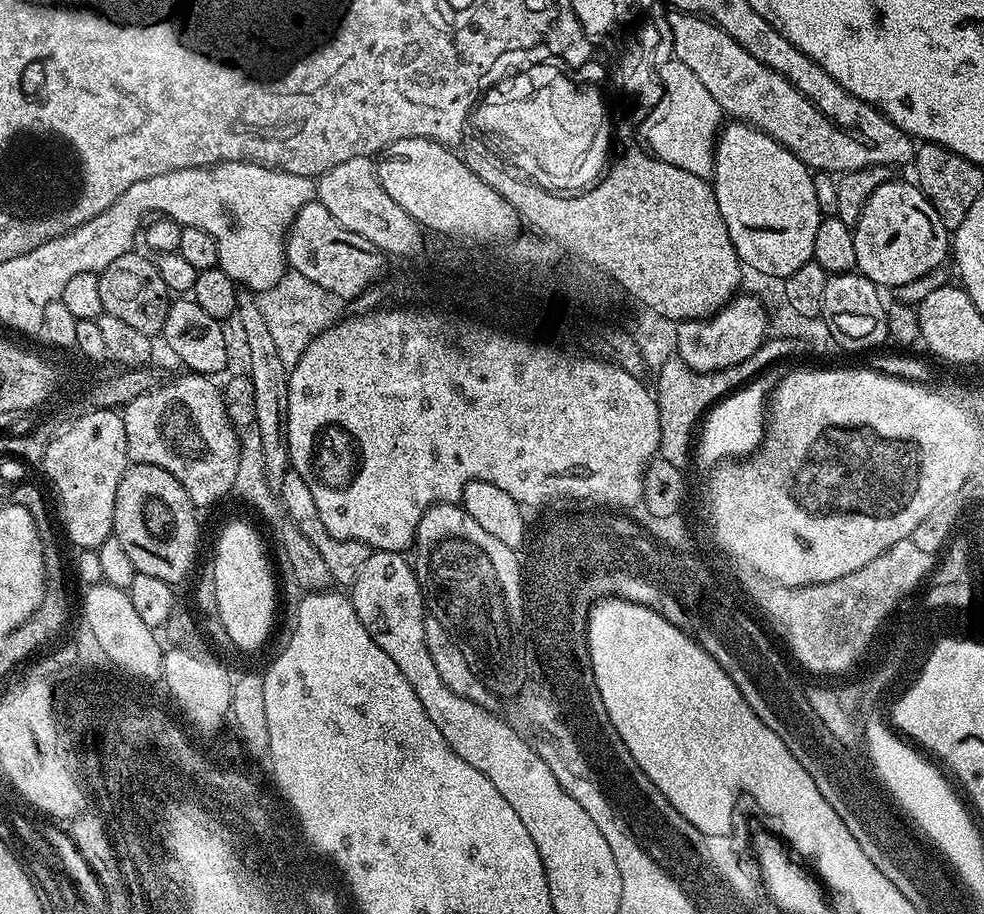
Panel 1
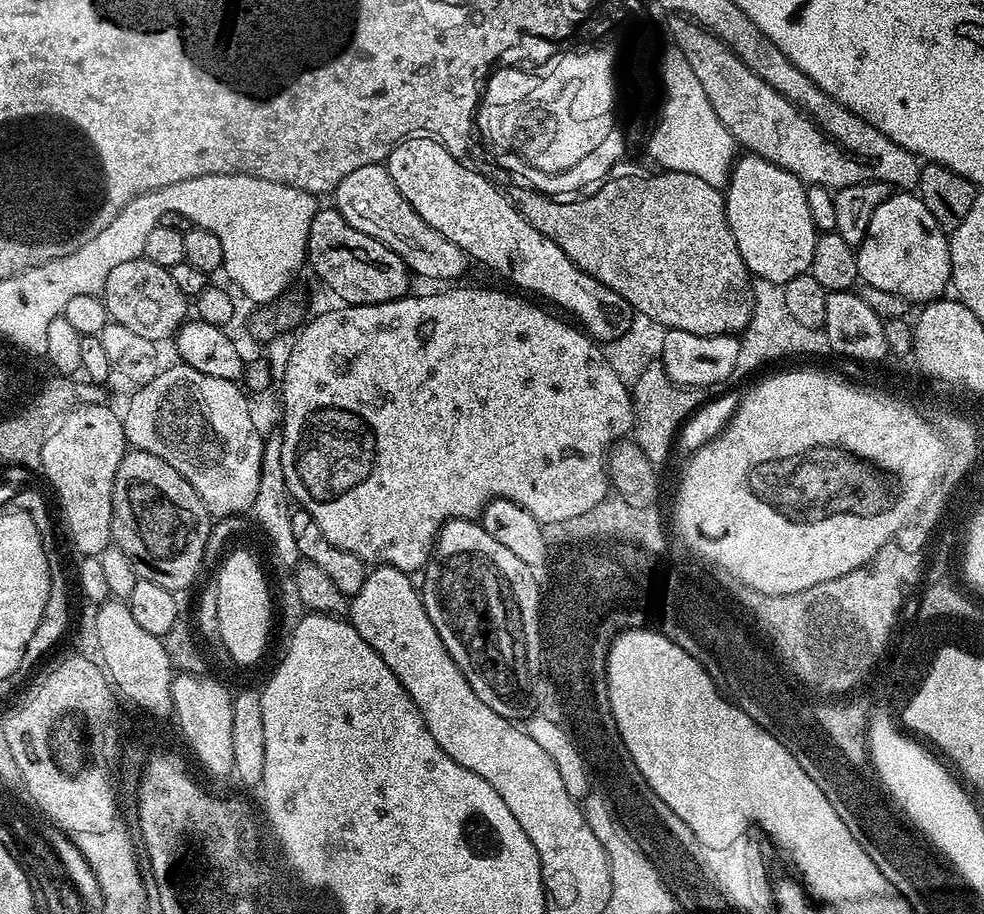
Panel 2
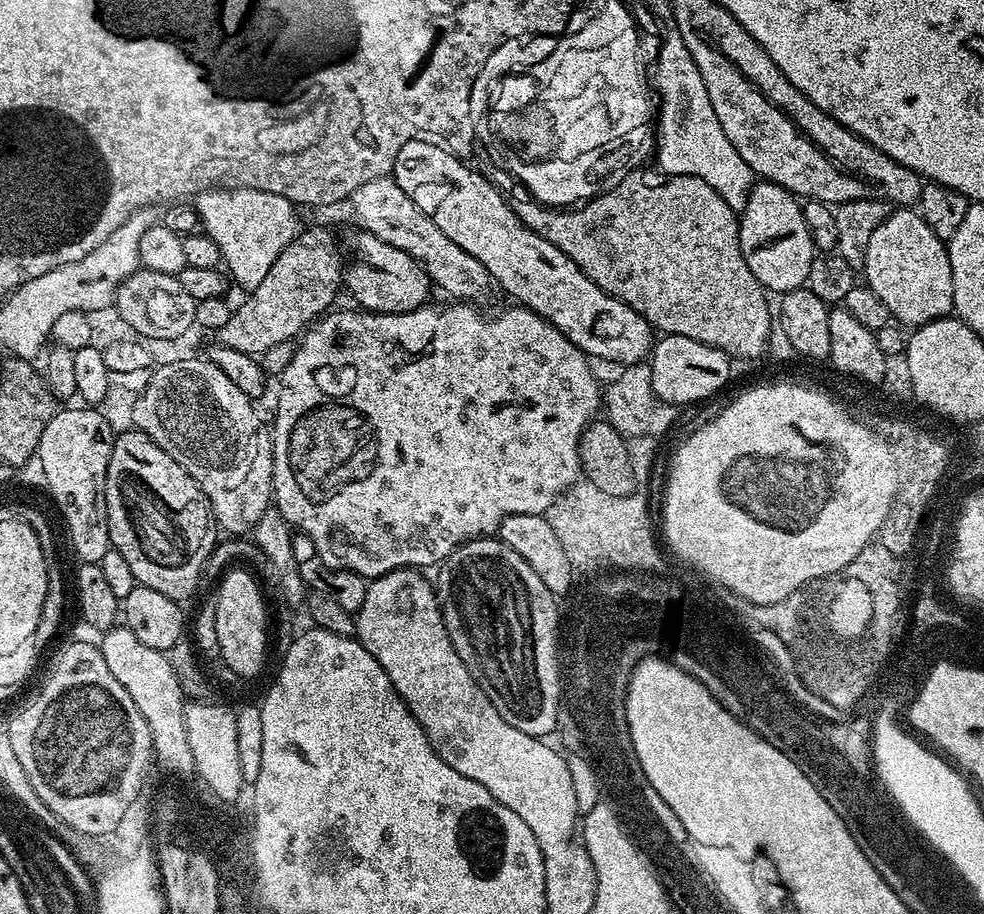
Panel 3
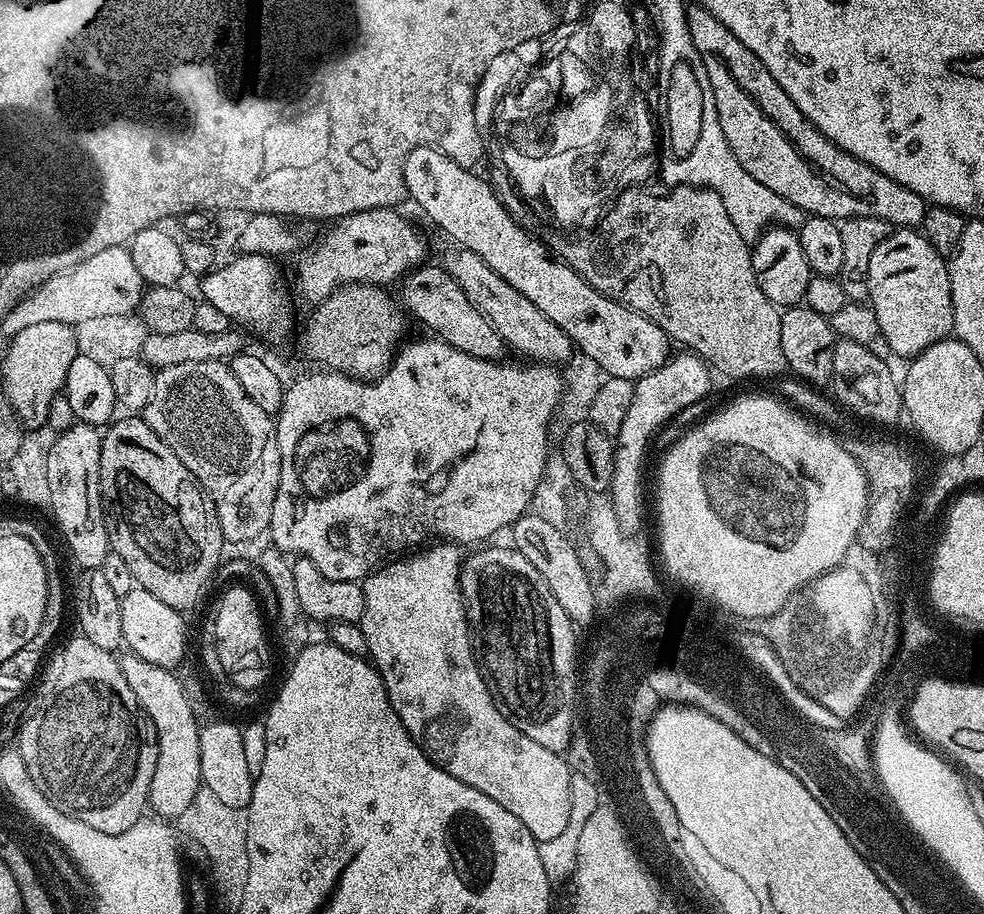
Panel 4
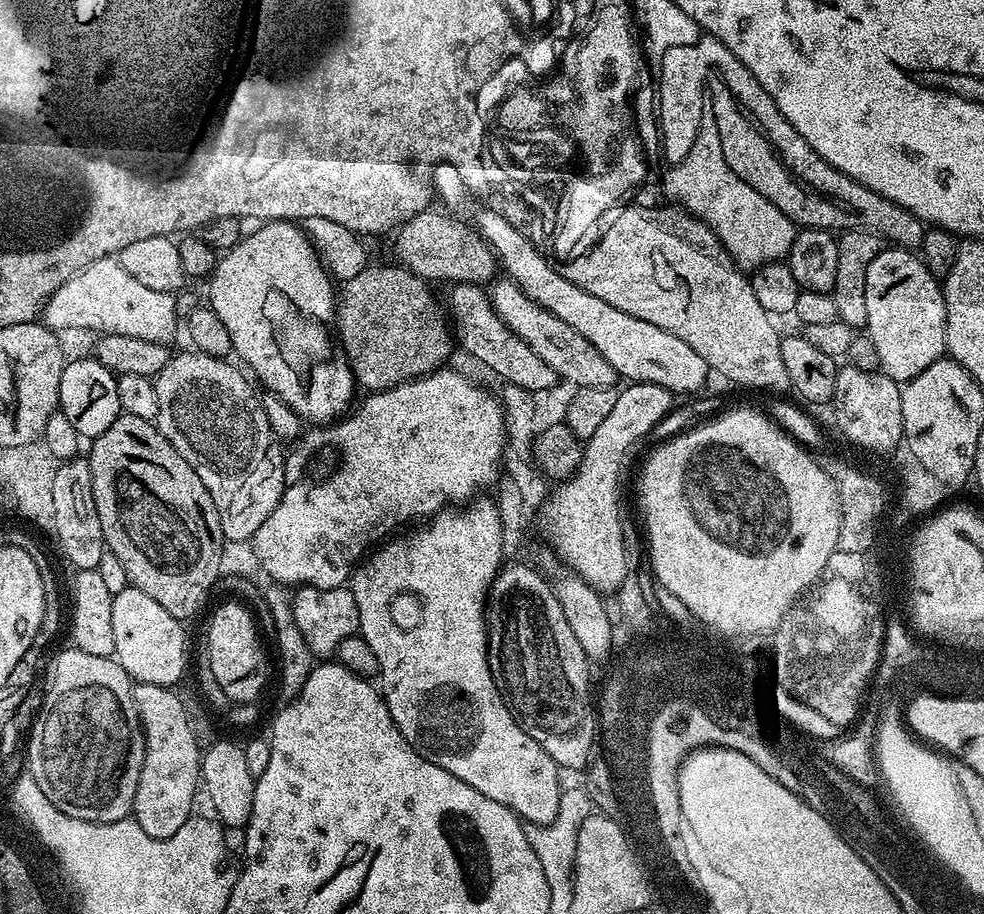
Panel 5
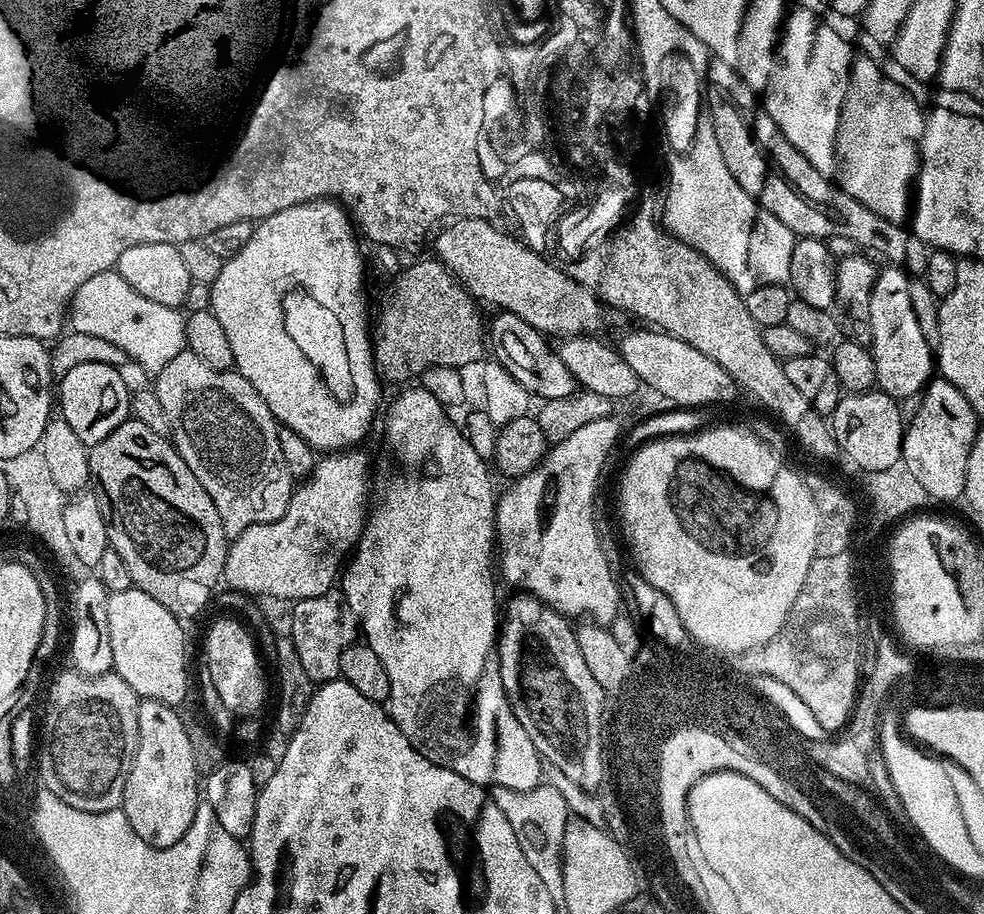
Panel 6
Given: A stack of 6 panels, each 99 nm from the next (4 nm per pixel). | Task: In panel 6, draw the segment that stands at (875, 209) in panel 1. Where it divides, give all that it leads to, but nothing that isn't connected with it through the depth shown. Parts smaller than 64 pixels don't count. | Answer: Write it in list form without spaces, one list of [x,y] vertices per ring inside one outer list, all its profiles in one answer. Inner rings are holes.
[[[888,266],[877,275],[874,290],[870,294],[870,322],[872,323],[872,343],[870,351],[876,367],[876,384],[879,391],[888,396],[896,397],[904,402],[907,396],[915,397],[924,391],[926,385],[933,379],[936,368],[936,341],[938,339],[938,307],[937,297],[913,273],[902,268]]]

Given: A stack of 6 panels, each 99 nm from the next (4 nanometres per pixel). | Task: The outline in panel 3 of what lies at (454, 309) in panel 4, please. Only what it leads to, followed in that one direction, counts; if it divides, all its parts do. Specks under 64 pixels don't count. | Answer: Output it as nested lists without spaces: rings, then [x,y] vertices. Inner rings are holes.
[[[363,230],[353,234],[352,248],[356,257],[347,265],[342,284],[363,311],[402,314],[425,307],[426,302],[431,301],[428,299],[434,293],[432,279],[406,250],[398,250],[398,246],[390,246]]]

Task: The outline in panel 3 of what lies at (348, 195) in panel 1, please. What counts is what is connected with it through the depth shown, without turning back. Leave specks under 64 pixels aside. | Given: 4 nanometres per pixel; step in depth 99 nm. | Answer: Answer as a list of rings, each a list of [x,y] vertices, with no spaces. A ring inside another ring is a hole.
[[[391,175],[379,176],[362,186],[350,197],[350,205],[361,220],[363,231],[374,234],[382,242],[390,246],[398,246],[398,250],[406,250],[410,258],[414,258],[426,270],[433,285],[445,292],[445,297],[453,301],[476,302],[479,296],[490,285],[490,277],[486,266],[474,258],[474,254],[466,254],[458,242],[450,242],[442,230],[433,222],[431,215],[416,201],[412,200],[398,186]]]

